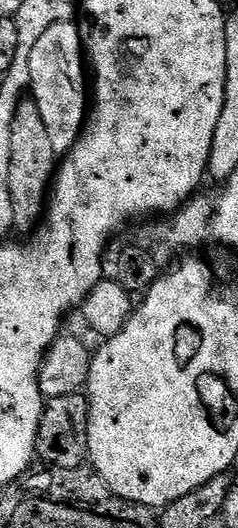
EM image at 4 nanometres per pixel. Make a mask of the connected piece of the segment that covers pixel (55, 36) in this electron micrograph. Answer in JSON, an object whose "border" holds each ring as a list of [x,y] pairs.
{"border":[[[60,19],[46,29],[33,45],[29,61],[30,81],[28,83],[31,100],[38,109],[43,125],[47,126],[50,134],[65,131],[69,125],[76,121],[77,113],[81,107],[79,93],[72,79],[73,61],[82,54],[83,40],[80,28],[69,19]]]}

